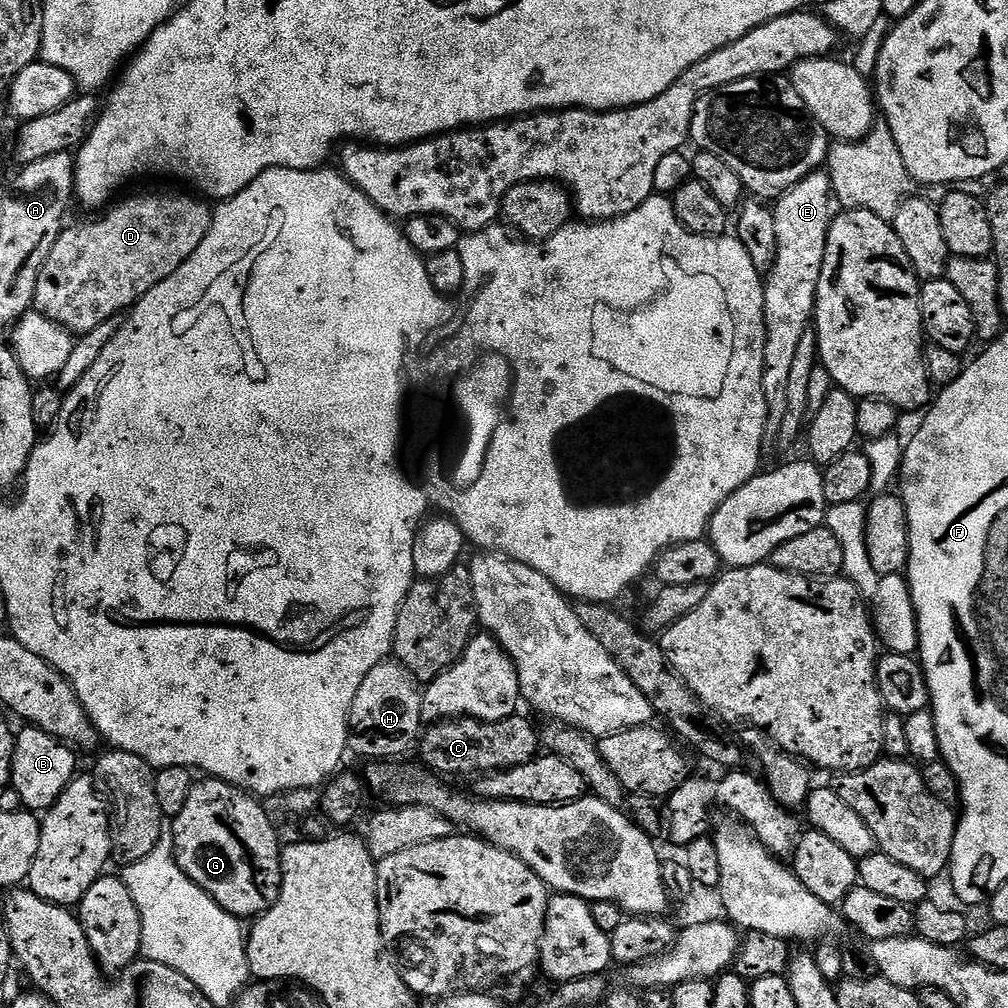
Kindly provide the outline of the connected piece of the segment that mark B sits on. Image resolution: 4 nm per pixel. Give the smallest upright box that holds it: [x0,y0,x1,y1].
[11,726,78,814]

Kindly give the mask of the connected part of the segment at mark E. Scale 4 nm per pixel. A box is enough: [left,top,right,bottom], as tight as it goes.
[762,170,834,442]

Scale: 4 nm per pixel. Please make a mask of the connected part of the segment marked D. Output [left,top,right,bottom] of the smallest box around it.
[32,192,213,334]

